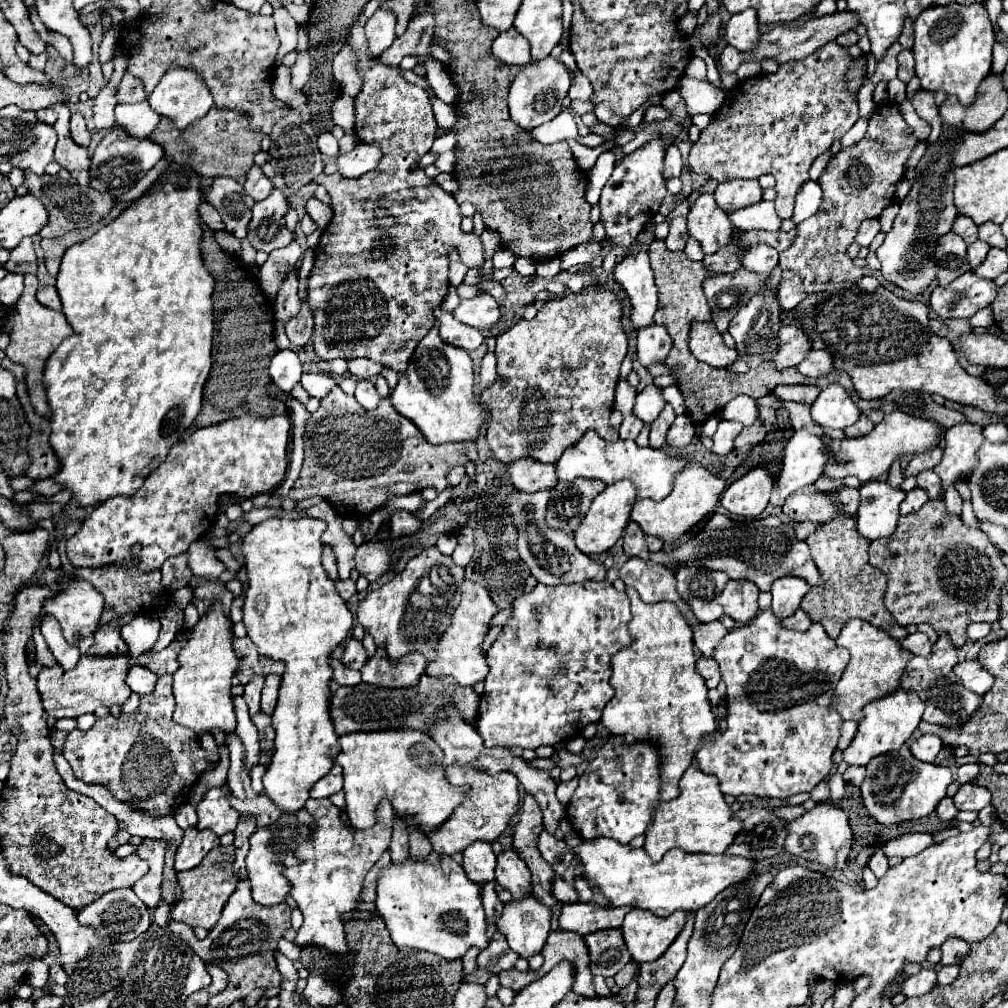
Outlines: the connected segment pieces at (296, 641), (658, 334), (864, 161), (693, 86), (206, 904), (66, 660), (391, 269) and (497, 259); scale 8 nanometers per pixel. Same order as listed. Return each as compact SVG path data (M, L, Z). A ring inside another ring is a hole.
M313 517L267 519L249 531L241 545L249 577L249 589L243 605L243 623L247 627L247 635L259 647L261 657L285 663L279 701L273 713L275 753L263 777L265 795L285 813L297 813L305 805L311 787L315 785L315 781L329 773L329 769L333 767L333 757L339 753L339 735L335 733L333 721L329 717L329 681L333 677L329 659L335 647L349 637L353 615L321 565L323 531L325 521Z
M647 325L637 333L637 357L643 367L661 363L671 351L671 337L661 325Z
M877 107L869 119L867 135L849 149L839 151L827 165L819 185L823 187L823 203L815 215L797 225L795 243L781 253L783 271L779 285L779 303L783 311L793 311L809 293L825 291L825 285L857 283L865 273L847 255L847 247L855 241L861 221L879 217L885 207L895 201L895 185L903 179L905 163L917 137L905 125L901 115L893 115L893 107Z
M683 77L679 93L681 93L685 109L691 117L699 115L699 113L707 113L707 115L715 113L725 99L725 91L715 87L707 79L699 81L699 79L691 79L691 77Z
M219 845L219 847L211 849L197 867L177 873L177 879L183 887L183 895L181 895L179 903L175 903L171 907L171 917L175 921L187 923L191 927L213 929L213 925L221 917L221 909L225 907L227 899L231 897L231 893L235 891L235 887L239 883L237 875L233 873L233 853L235 853L233 845L229 845L229 847Z
M43 617L41 621L41 635L47 641L47 647L51 649L51 653L55 655L57 663L63 669L73 669L81 657L79 649L75 645L69 645L61 633L61 627L57 625L57 621L53 621L53 617Z
M359 15L347 33L347 43L357 55L357 69L363 79L361 93L354 99L357 113L355 133L363 143L381 147L383 159L375 171L357 179L341 177L340 173L321 173L314 180L329 191L335 215L323 231L315 251L315 265L307 279L307 305L315 317L313 349L321 361L367 357L397 373L405 373L413 349L435 325L435 307L441 305L447 295L449 251L457 249L459 255L465 257L467 267L481 267L485 263L485 253L479 235L461 231L463 215L455 197L445 193L423 173L423 169L419 169L421 157L431 149L437 137L437 123L427 91L405 81L399 67L385 67L377 57L367 53L365 23L367 17ZM377 209L387 209L397 223L391 227L375 227L373 221L377 219Z
M501 247L501 249L495 251L495 255L491 257L491 261L493 261L493 267L497 267L497 269L501 269L501 267L513 267L515 253L511 253L509 249Z

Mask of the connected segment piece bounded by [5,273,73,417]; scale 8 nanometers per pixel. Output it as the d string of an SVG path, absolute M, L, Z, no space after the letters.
M27 273L25 275L25 291L21 295L21 299L15 305L15 313L13 313L13 331L11 331L11 345L7 347L5 355L23 365L27 369L27 387L29 387L29 397L31 403L35 407L35 411L43 417L49 417L49 403L45 401L45 385L43 385L43 369L45 369L45 361L47 357L57 349L57 345L61 345L61 341L65 337L73 335L71 325L67 323L65 315L59 311L53 311L49 307L43 307L37 299L37 273Z

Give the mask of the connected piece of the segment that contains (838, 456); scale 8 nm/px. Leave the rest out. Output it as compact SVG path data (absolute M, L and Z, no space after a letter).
M893 411L893 413L885 415L885 419L879 425L875 425L873 433L869 433L865 437L831 441L829 447L831 447L831 453L835 455L835 461L825 467L825 475L827 477L841 477L841 479L845 479L847 475L853 475L861 483L875 481L881 475L887 475L887 471L891 469L895 459L901 459L907 455L913 457L917 453L931 451L939 445L939 439L941 439L941 425L939 423L907 415L903 411Z

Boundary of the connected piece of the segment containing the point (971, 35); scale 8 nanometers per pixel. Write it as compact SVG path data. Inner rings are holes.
M981 3L975 5L937 5L925 9L915 19L915 73L925 91L943 91L955 95L961 105L971 105L977 95L979 83L991 71L991 51L995 43L993 25L987 9Z

